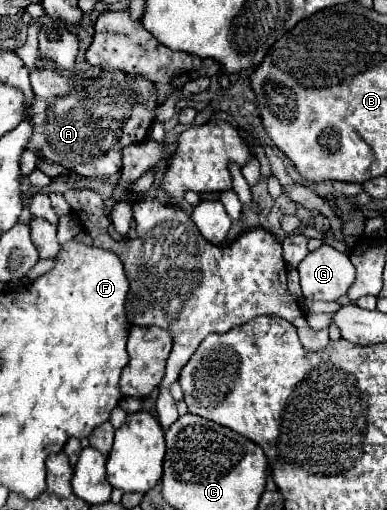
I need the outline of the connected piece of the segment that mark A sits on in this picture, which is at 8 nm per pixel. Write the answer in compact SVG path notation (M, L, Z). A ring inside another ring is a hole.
M38 68L30 74L30 80L32 80L34 94L36 94L34 108L30 108L30 116L34 116L34 140L30 142L30 150L34 150L40 158L48 158L56 164L62 164L64 168L72 170L74 174L80 174L80 176L86 176L86 178L94 178L94 176L96 178L110 178L110 176L118 174L120 168L122 168L120 150L124 146L130 146L130 144L146 138L148 132L150 132L150 124L154 120L154 108L156 108L156 90L154 90L154 84L140 74L126 74L122 70L108 70L108 68L90 68L90 70L84 70L84 72L76 72L76 78L74 78L70 74L60 74L60 72L50 70L50 68Z

